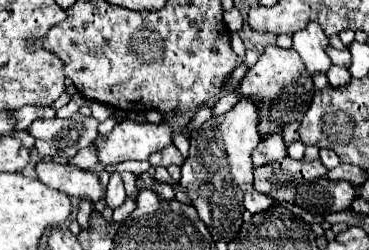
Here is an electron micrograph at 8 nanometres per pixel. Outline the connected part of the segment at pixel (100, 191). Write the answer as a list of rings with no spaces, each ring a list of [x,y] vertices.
[[[42,160],[36,166],[36,174],[46,186],[56,188],[68,196],[100,202],[106,194],[106,186],[100,182],[100,176],[96,172],[82,170],[78,166]]]

